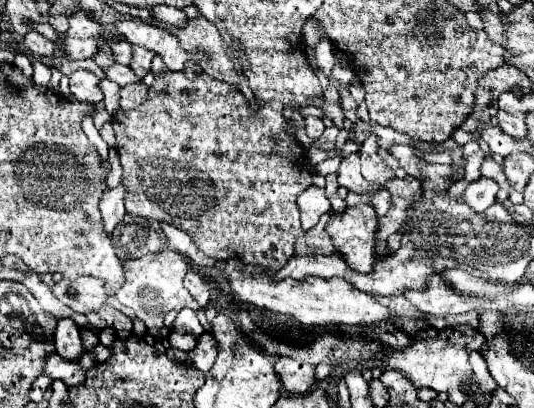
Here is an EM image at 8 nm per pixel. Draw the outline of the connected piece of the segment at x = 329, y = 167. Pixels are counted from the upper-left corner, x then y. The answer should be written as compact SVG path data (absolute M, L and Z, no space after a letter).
M334 157L320 162L319 164L316 165L316 168L322 175L326 176L329 173L337 172L340 162L341 162L340 157Z

